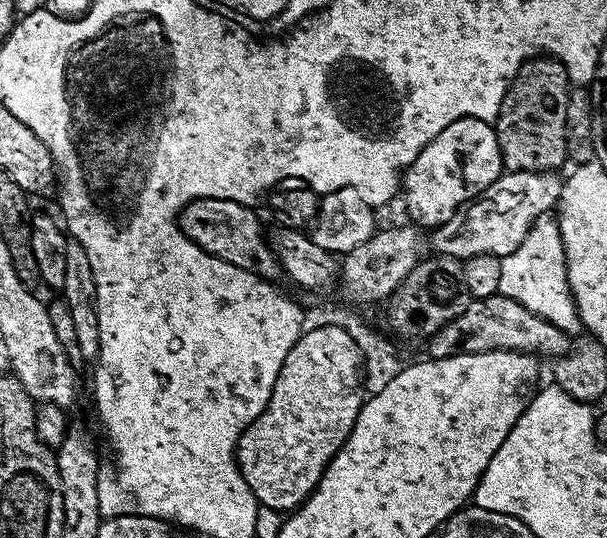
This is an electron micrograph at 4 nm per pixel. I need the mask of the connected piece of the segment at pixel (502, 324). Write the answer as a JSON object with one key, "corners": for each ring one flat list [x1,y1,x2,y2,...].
{"corners":[[497,293,488,298,472,300,465,308,465,312,461,312,461,316,457,316,452,322,446,322,437,333,426,339,425,354,427,358,448,358,458,354,480,354,490,350,516,350,518,354,533,354,554,360,567,353,571,349,571,343,569,335,561,332,561,328,554,326,549,319,537,316,517,300,509,300,505,295]]}

